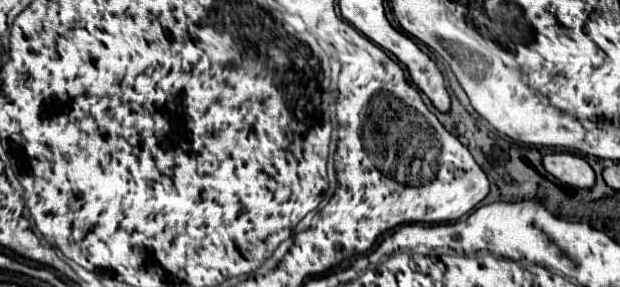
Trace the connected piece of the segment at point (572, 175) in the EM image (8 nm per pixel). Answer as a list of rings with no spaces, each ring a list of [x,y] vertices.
[[[557,152],[547,154],[543,158],[543,166],[549,174],[553,174],[559,182],[575,188],[591,188],[595,184],[593,168],[577,154]]]

